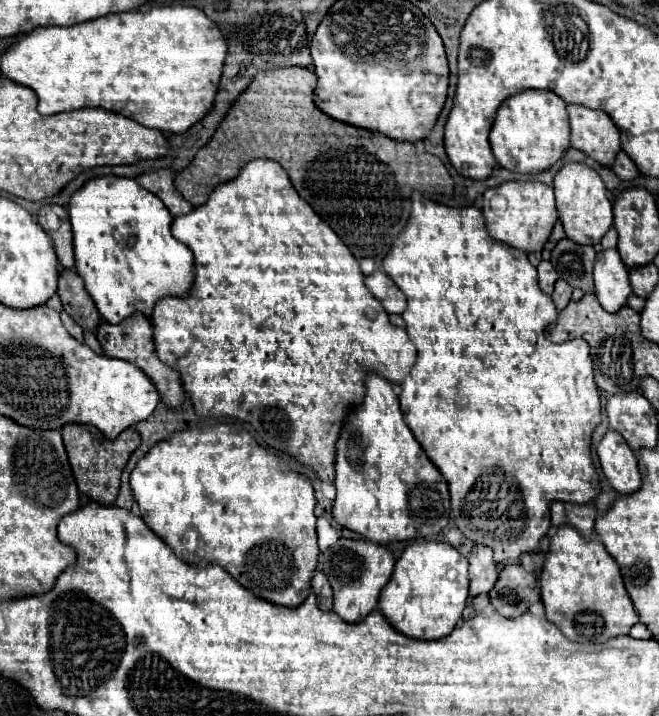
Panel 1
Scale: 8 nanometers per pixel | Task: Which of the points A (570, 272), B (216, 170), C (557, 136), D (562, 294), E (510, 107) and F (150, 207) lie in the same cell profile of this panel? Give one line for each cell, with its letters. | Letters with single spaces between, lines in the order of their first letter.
A
B
C E
D
F

